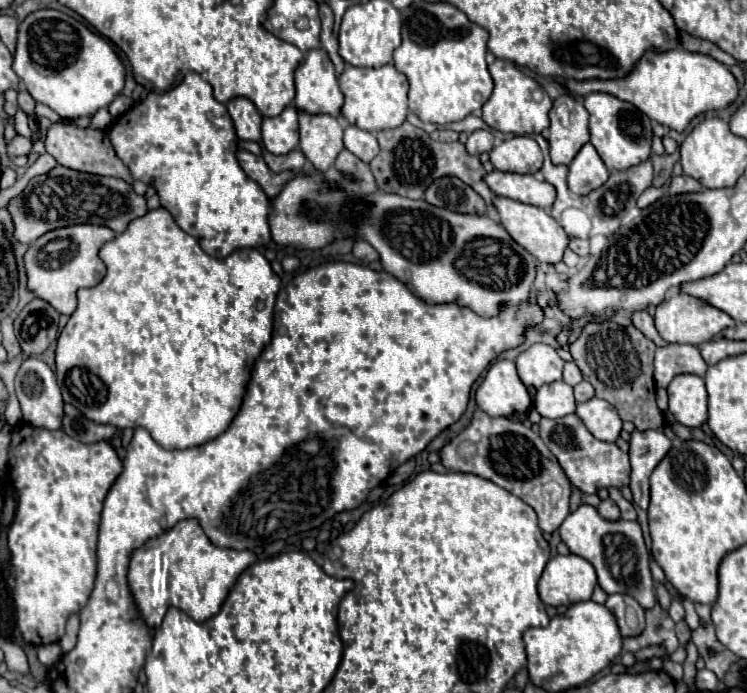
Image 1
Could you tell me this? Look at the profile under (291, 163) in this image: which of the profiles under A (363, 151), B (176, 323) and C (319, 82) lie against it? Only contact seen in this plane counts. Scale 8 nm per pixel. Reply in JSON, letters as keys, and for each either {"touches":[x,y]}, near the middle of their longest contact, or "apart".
{"A":"apart","B":"apart","C":"apart"}

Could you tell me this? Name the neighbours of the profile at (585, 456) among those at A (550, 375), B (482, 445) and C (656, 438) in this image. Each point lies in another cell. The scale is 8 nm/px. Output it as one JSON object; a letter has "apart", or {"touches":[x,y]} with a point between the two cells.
{"A":"apart","B":{"touches":[556,458]},"C":{"touches":[631,467]}}

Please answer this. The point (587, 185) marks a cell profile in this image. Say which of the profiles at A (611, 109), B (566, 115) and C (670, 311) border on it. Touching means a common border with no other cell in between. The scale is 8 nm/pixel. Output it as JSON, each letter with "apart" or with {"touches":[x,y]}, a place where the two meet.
{"A":{"touches":[599,156]},"B":{"touches":[577,153]},"C":"apart"}

